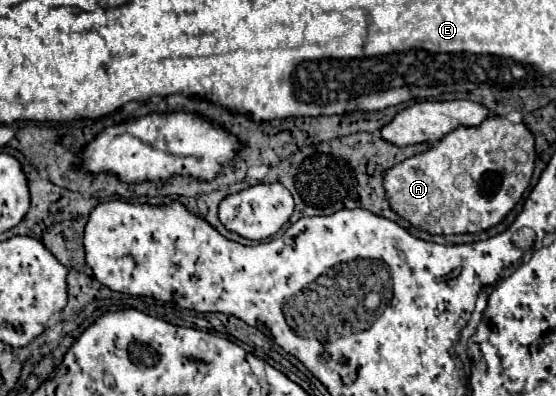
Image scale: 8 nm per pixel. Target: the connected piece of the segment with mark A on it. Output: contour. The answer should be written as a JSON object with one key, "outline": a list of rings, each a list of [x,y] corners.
{"outline":[[[490,117],[478,127],[458,127],[426,153],[386,171],[384,187],[392,209],[434,235],[480,233],[498,225],[522,199],[534,171],[534,137],[524,123]]]}

